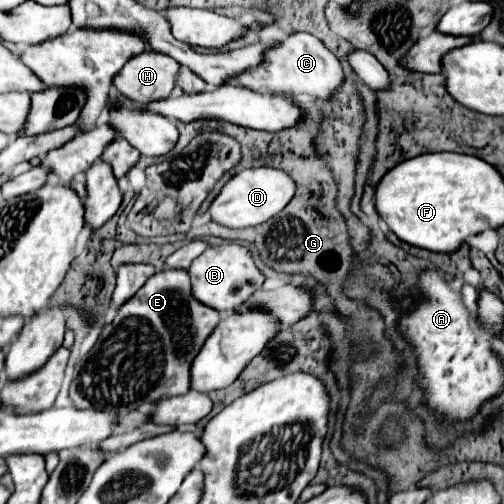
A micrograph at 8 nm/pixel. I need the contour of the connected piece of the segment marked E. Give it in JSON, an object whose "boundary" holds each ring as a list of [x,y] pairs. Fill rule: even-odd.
{"boundary":[[[182,268],[154,274],[136,298],[120,306],[114,322],[106,324],[94,348],[76,364],[78,376],[68,390],[80,408],[114,410],[118,414],[136,410],[140,404],[180,396],[190,390],[190,366],[204,340],[220,322],[220,312],[200,304],[190,292],[190,276]]]}

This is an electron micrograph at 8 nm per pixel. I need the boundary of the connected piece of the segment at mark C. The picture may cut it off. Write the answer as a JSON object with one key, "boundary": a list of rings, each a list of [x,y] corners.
{"boundary":[[[294,34],[276,48],[264,52],[264,62],[258,68],[242,72],[236,80],[228,80],[230,84],[240,84],[250,90],[268,88],[272,92],[292,92],[292,94],[308,94],[316,100],[330,100],[340,90],[344,82],[344,70],[338,58],[314,36],[310,34]]]}

